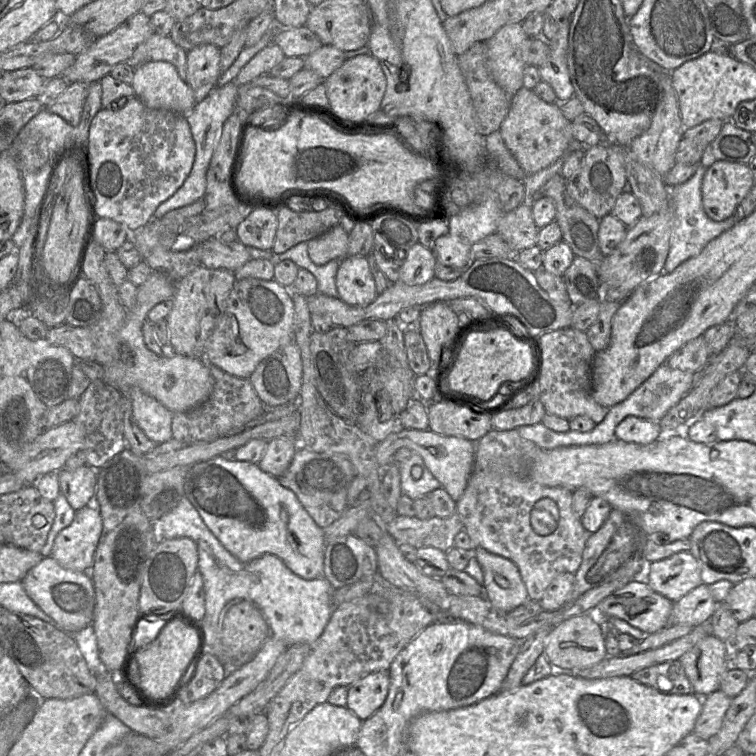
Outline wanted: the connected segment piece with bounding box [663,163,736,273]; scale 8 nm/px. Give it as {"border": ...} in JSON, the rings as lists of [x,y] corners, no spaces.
{"border":[[[701,163],[696,166],[693,176],[683,184],[668,187],[670,190],[671,207],[673,211],[673,229],[670,236],[669,253],[664,264],[663,273],[671,273],[681,263],[701,253],[704,247],[723,232],[736,224],[733,216],[720,222],[710,219],[702,205],[701,185],[706,169]]]}

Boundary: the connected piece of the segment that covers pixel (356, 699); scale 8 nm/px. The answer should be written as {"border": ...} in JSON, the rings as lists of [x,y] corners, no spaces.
{"border":[[[389,669],[367,674],[348,686],[346,707],[361,721],[366,720],[384,704],[389,686]]]}

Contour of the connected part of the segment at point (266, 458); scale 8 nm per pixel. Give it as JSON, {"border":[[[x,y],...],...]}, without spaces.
{"border":[[[278,437],[268,441],[266,451],[258,463],[260,469],[278,478],[290,465],[296,445],[292,437]]]}

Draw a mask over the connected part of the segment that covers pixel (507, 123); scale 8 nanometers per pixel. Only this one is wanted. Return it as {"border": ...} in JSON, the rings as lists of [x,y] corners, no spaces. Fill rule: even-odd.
{"border":[[[525,87],[519,89],[513,96],[508,114],[500,126],[500,133],[506,147],[526,174],[533,174],[550,166],[564,154],[573,139],[571,121],[562,114],[559,105],[546,103],[533,90]]]}

